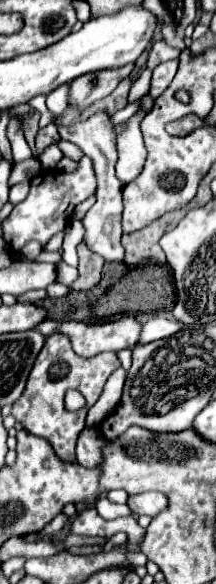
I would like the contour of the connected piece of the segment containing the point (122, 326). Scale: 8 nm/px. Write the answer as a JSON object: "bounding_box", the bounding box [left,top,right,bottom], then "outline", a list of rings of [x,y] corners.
{"bounding_box":[55,316,141,356],"outline":[[[121,316],[105,324],[63,322],[55,332],[65,334],[79,356],[95,356],[107,350],[119,352],[123,348],[133,348],[139,340],[141,324],[133,316]]]}

